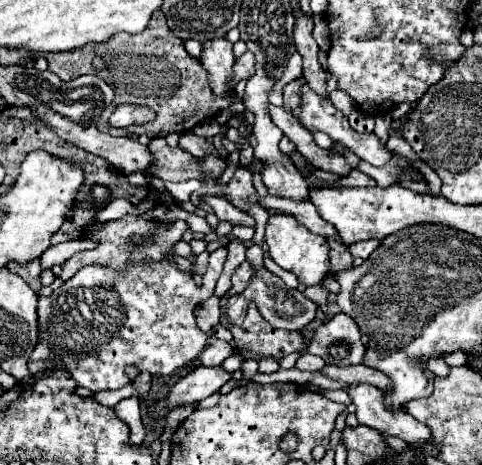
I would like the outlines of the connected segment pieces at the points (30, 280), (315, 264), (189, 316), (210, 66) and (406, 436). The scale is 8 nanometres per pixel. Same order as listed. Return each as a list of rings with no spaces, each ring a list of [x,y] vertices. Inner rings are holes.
[[[34,259],[34,261],[30,261],[30,263],[24,263],[24,265],[20,265],[20,263],[16,263],[16,261],[10,261],[8,263],[8,269],[10,271],[14,271],[16,275],[20,275],[36,293],[38,293],[38,289],[42,287],[40,285],[40,261],[38,259]]]
[[[284,213],[270,216],[268,223],[266,223],[264,240],[274,263],[278,263],[286,271],[292,271],[298,277],[300,285],[304,285],[304,287],[320,285],[322,279],[328,275],[328,271],[330,271],[330,257],[328,257],[330,247],[328,247],[326,239],[322,235],[310,233],[302,223],[296,221],[296,217],[290,217]]]
[[[226,247],[210,255],[216,257],[210,257],[200,287],[192,275],[182,273],[170,261],[128,267],[124,277],[104,267],[82,267],[50,297],[38,299],[38,345],[30,361],[60,361],[80,387],[94,393],[128,385],[132,379],[126,375],[126,367],[130,365],[152,377],[172,375],[208,345],[208,335],[196,323],[196,307],[214,295],[216,279],[226,261]]]
[[[212,37],[202,43],[200,63],[208,69],[210,87],[214,87],[216,95],[224,95],[228,91],[226,83],[230,79],[234,59],[236,57],[232,53],[232,43],[226,37]]]
[[[354,383],[344,389],[356,405],[356,417],[360,423],[374,427],[380,433],[396,435],[406,443],[430,439],[430,429],[424,423],[408,415],[404,409],[392,409],[386,405],[382,389],[366,383]]]

